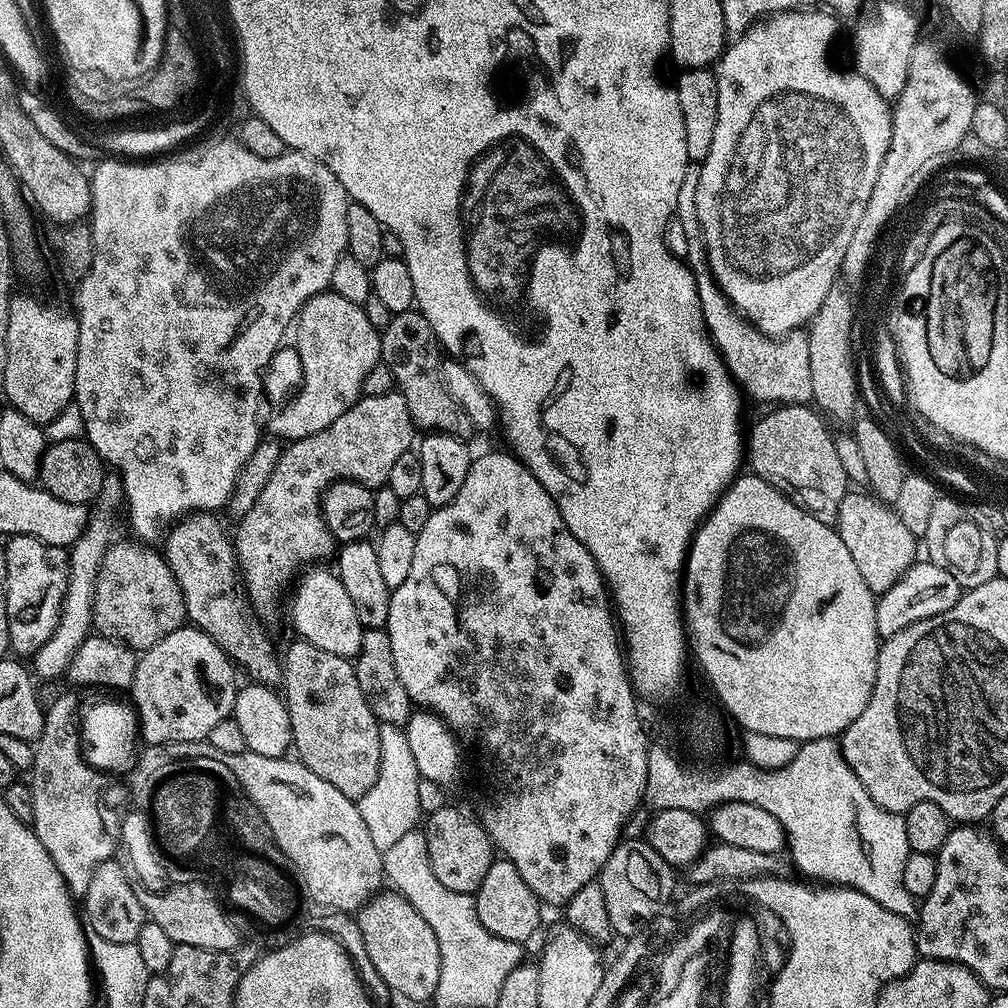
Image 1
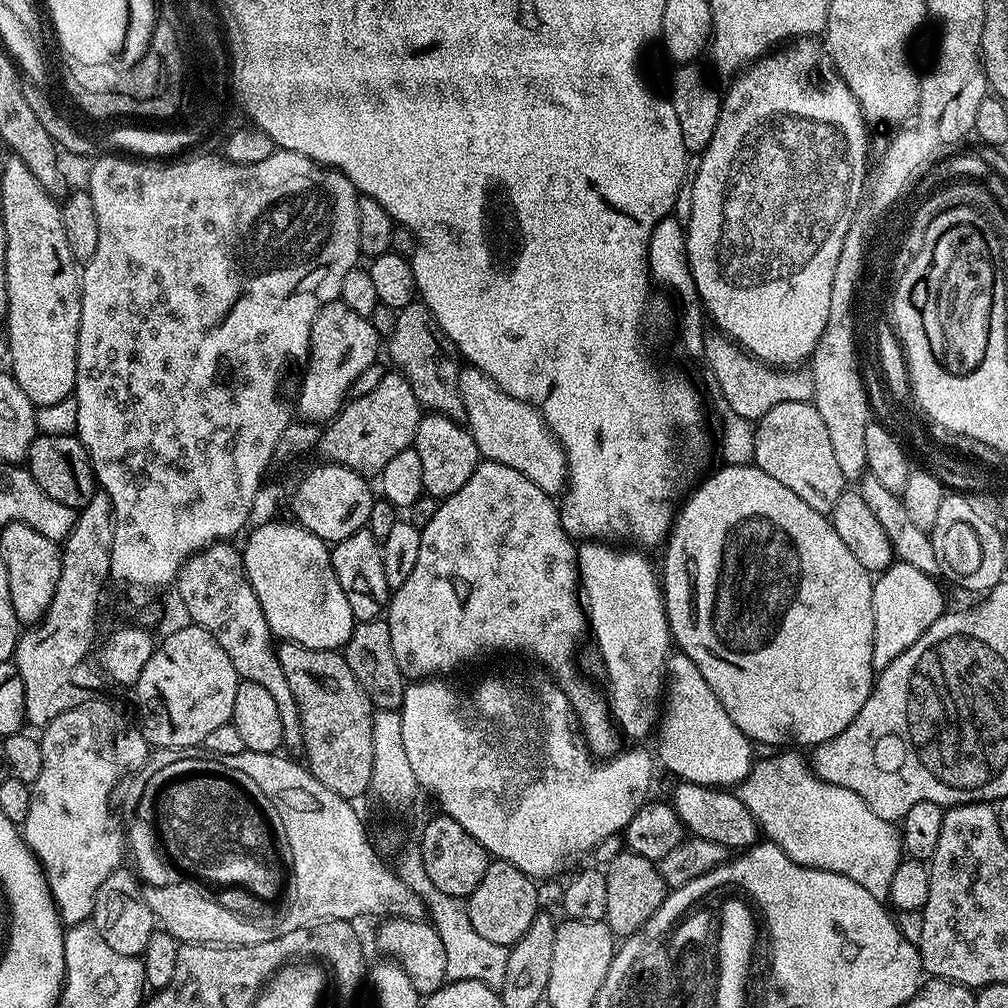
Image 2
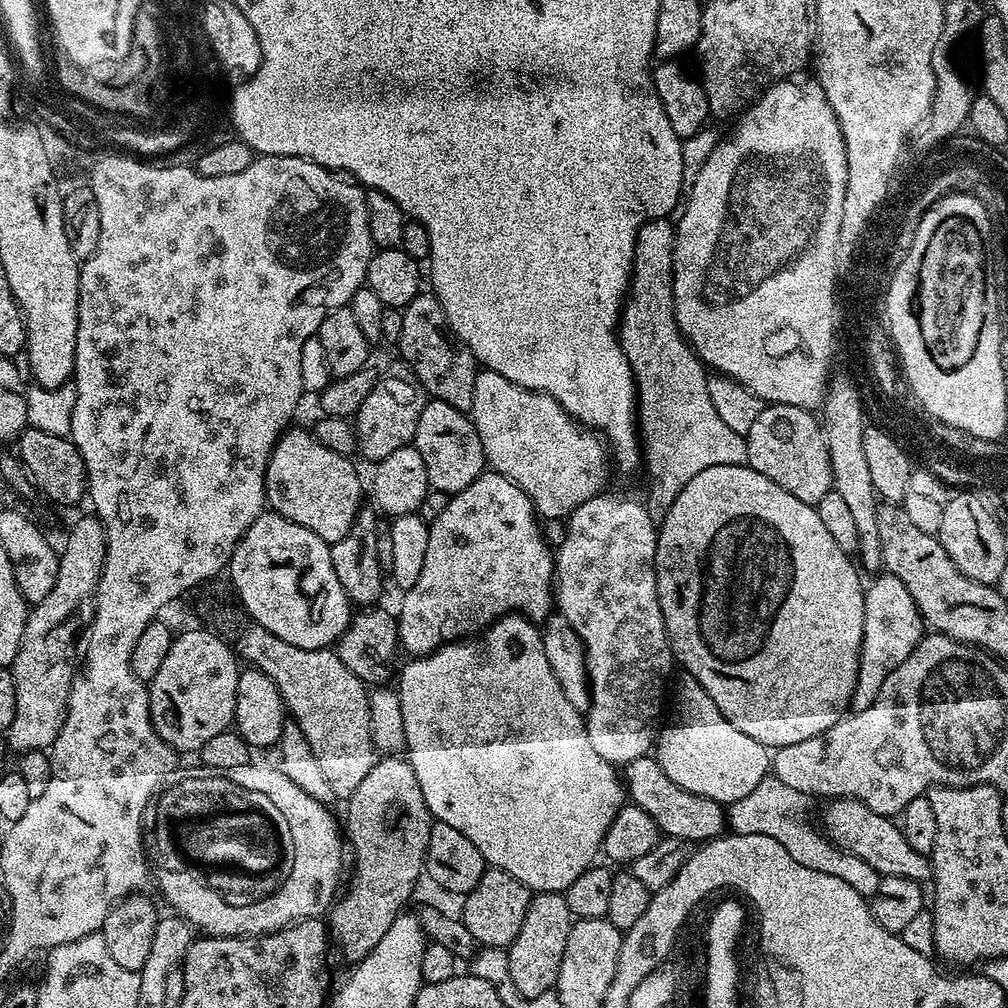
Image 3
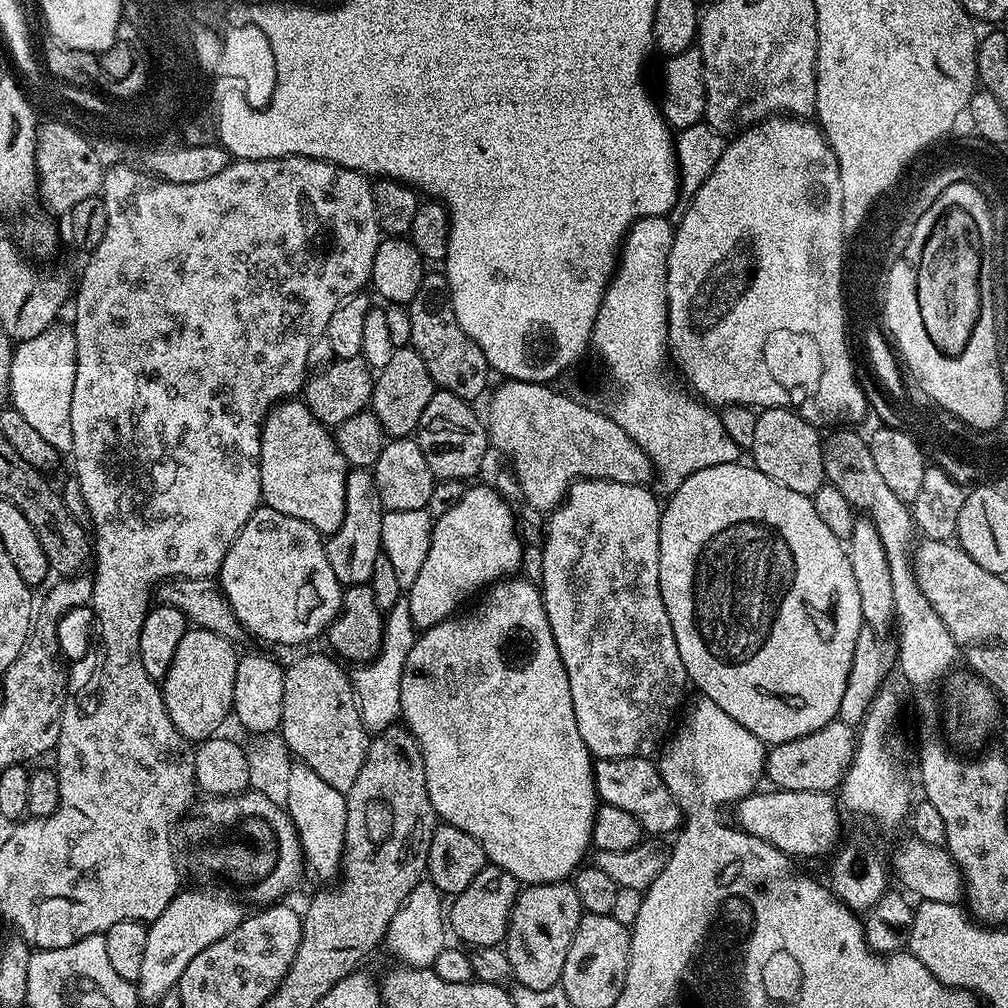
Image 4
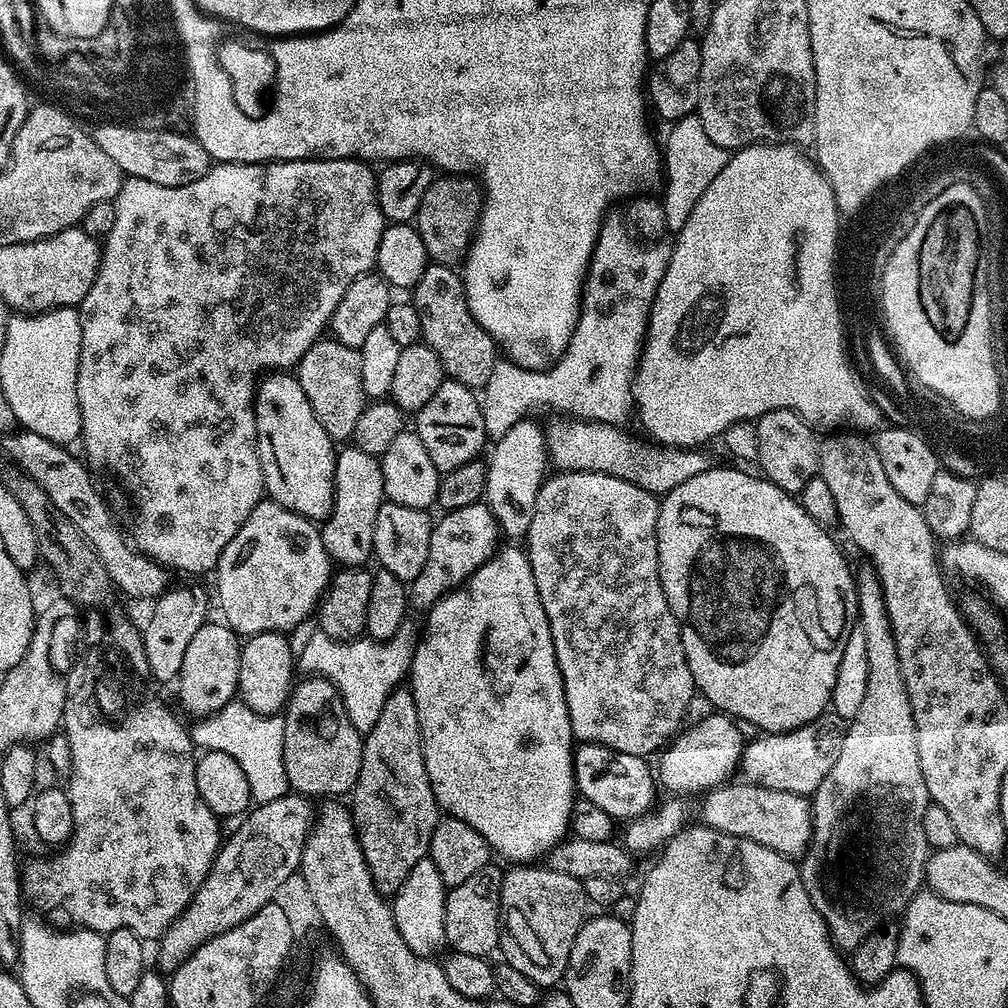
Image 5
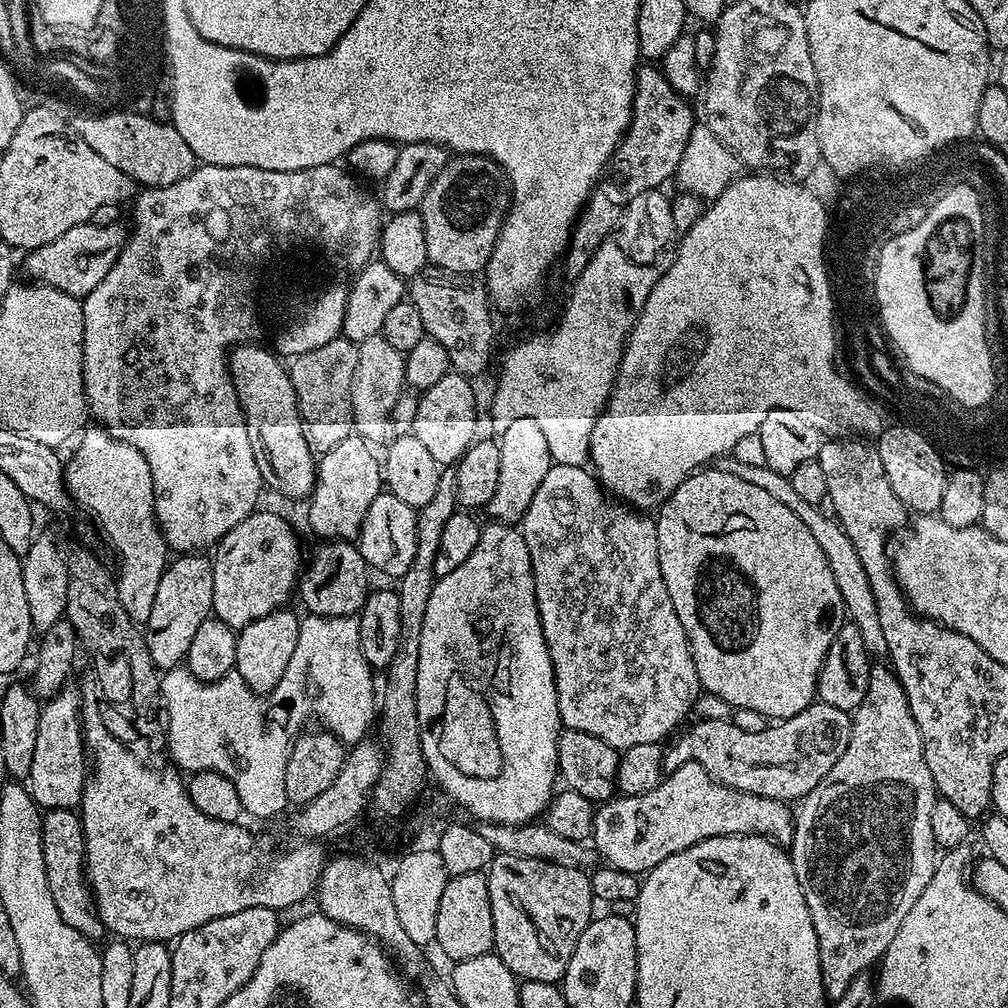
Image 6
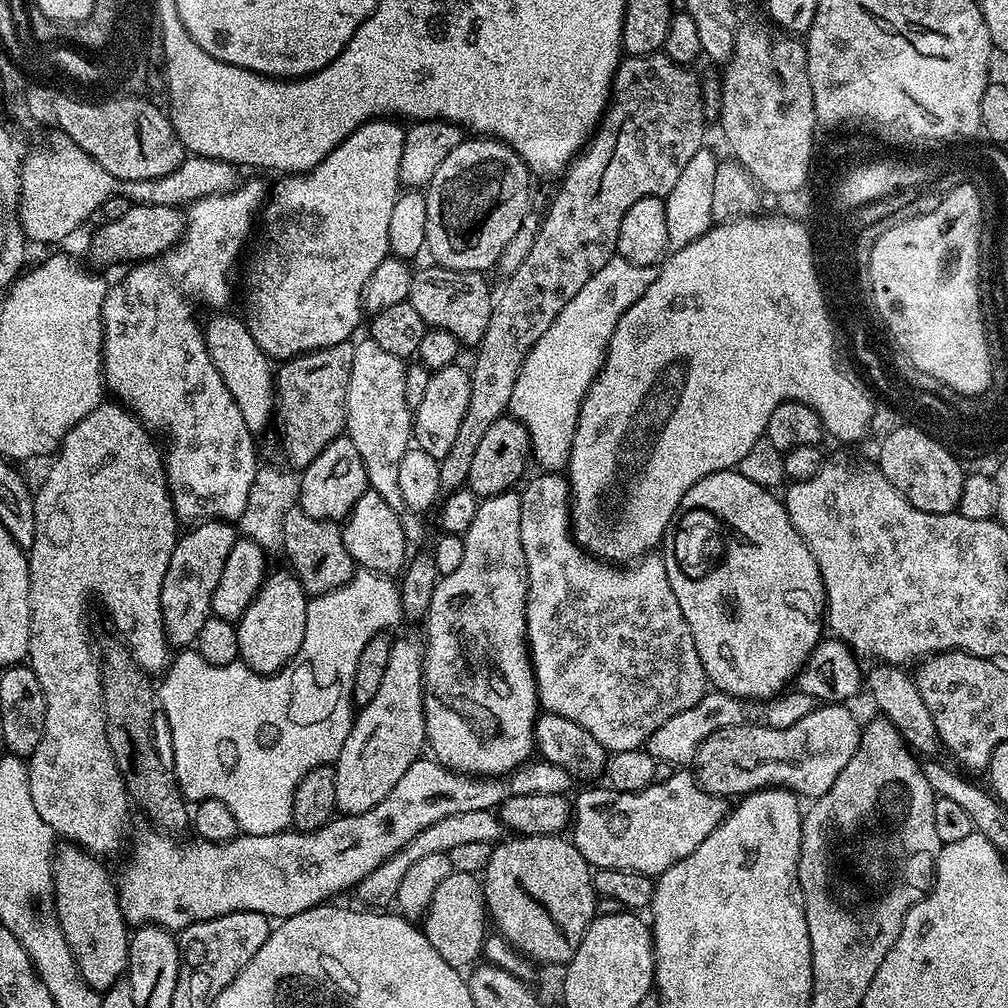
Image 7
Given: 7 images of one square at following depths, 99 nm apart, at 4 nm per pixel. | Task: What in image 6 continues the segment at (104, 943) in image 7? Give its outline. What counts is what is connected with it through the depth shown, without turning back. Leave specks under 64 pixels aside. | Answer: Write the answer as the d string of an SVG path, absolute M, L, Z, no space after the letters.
M50 808L43 813L40 825L42 826L42 858L46 858L46 882L50 885L50 898L54 898L54 906L58 906L58 914L62 914L62 922L78 930L78 934L82 934L88 940L99 941L99 936L105 935L106 929L96 912L94 893L88 885L88 874L84 867L86 842L79 815L71 808Z

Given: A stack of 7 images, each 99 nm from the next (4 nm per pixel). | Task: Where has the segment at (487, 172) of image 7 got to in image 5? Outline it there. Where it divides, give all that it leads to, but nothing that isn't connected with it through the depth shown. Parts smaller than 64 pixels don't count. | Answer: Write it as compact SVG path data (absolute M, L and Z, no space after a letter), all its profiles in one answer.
M444 174L441 177L441 180L440 177L433 179L430 190L426 190L414 223L422 238L422 246L426 246L429 261L456 266L467 256L472 244L482 207L482 188L471 176Z

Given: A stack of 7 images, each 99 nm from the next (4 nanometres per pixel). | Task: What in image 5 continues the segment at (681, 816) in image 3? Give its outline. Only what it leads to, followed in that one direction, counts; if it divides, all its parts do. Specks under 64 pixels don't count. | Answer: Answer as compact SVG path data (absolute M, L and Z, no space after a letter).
M577 743L572 754L577 793L583 799L594 802L594 806L598 806L598 810L606 810L606 814L610 814L612 819L617 822L637 820L639 816L644 816L647 812L651 812L658 803L658 795L656 796L658 776L654 771L653 765L651 768L648 763L649 761L645 757L622 754L618 750L610 750L601 744Z

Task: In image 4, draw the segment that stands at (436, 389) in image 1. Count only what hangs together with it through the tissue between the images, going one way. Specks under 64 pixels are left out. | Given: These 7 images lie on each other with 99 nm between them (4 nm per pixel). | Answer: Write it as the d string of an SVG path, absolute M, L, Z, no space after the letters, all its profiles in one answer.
M425 271L422 286L418 286L418 294L414 294L406 307L410 314L410 347L420 355L422 362L426 362L426 370L430 370L430 378L437 389L469 402L476 402L484 391L487 393L490 369L486 354L482 354L466 330L458 326L458 318L452 309L452 291L443 271Z

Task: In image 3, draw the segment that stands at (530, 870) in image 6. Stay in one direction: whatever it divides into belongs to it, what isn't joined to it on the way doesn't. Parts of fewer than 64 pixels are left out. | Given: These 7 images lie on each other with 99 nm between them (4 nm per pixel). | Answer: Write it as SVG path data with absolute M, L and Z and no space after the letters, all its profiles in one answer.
M555 892L533 895L526 918L522 922L522 930L507 949L510 978L524 997L538 997L555 987L562 956L565 954L566 939L569 938L573 923L574 917L565 895Z

